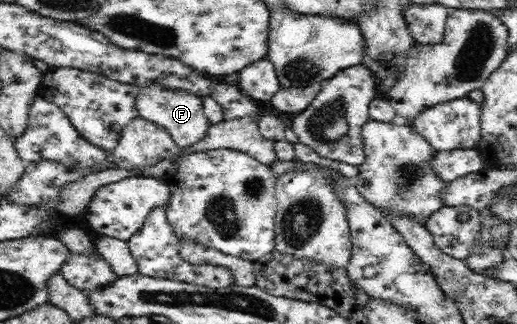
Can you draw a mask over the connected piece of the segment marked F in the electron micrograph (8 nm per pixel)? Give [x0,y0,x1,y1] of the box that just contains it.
[135,80,209,148]

